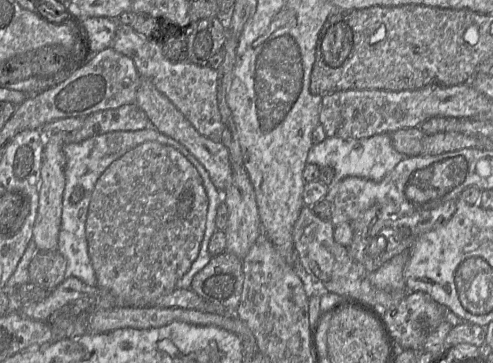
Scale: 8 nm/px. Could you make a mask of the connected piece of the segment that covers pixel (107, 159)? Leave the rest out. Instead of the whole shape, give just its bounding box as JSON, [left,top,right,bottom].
[57,126,221,289]

